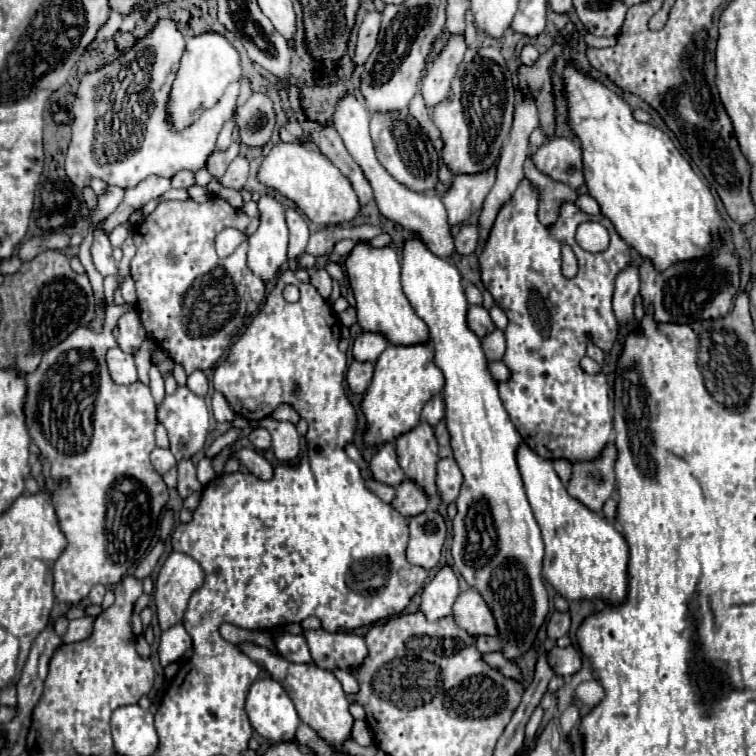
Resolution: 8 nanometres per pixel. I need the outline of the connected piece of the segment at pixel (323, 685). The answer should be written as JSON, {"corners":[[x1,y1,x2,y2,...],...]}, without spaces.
{"corners":[[244,643,240,645,240,649,254,659,256,663,260,663,276,681,280,681,280,685,284,685,286,693,292,697,298,717,302,719,302,723,306,723,310,729,314,729,318,733,318,737,322,737,326,743,330,743,336,751,344,753,344,741,348,737,352,737,352,727,354,727,354,719,350,715,350,703,346,701,346,695,342,691,342,685,336,681,336,677,332,673,328,673,326,669,320,669,316,663,292,663,286,661,284,657,264,649,264,647,256,647,252,643]]}

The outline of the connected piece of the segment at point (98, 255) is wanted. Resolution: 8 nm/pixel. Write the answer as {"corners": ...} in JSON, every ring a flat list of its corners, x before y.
{"corners":[[94,231,94,243,92,243,92,259,96,269,102,275,114,275,118,263,112,259,112,245,108,241,108,235,104,235,102,231]]}

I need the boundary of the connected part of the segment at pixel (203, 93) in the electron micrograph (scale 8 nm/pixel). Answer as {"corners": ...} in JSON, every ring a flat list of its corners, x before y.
{"corners":[[204,31,200,35,186,37,186,51,172,85,170,99,170,123,176,129,182,129,196,121,204,109,210,109,218,103,228,83,238,81,242,75,240,53,236,47,218,31]]}

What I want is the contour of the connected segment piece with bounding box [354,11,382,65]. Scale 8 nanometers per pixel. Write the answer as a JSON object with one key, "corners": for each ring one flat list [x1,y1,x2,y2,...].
{"corners":[[372,11,364,17,358,33,358,43,356,43,356,65,364,65,364,61,370,57,372,49,378,43,378,31,380,31,380,11]]}

